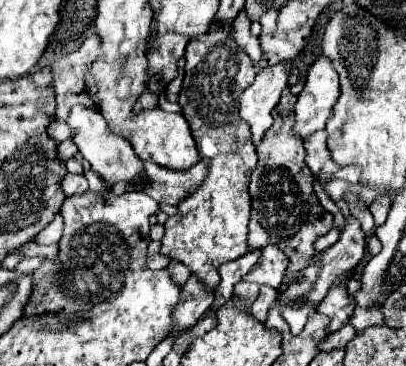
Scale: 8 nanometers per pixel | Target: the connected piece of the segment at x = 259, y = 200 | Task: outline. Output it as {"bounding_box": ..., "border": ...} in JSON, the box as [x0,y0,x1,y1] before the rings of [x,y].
{"bounding_box":[249,87,333,293],"border":[[[285,87],[281,93],[281,101],[277,103],[277,109],[273,109],[275,123],[269,127],[269,131],[265,131],[263,141],[257,147],[259,163],[249,183],[249,191],[253,199],[251,223],[249,223],[249,247],[263,249],[265,245],[275,243],[279,245],[281,251],[289,255],[289,267],[279,293],[285,291],[291,281],[301,279],[301,273],[305,271],[307,265],[311,265],[317,253],[313,247],[315,241],[333,227],[333,215],[321,207],[313,191],[313,175],[305,165],[303,141],[291,129],[295,125],[295,113],[293,113],[295,103],[297,97],[289,91],[289,87]]]}

